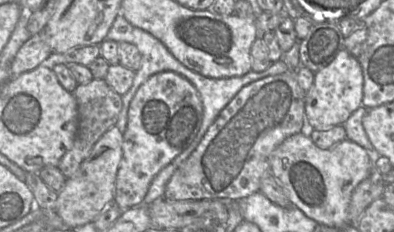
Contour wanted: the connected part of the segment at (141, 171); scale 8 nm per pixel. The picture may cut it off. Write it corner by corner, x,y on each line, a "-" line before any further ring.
163,71
148,78
129,104
113,204
122,211
144,205
151,182
190,145
201,127
202,116
200,95
185,77
176,72

